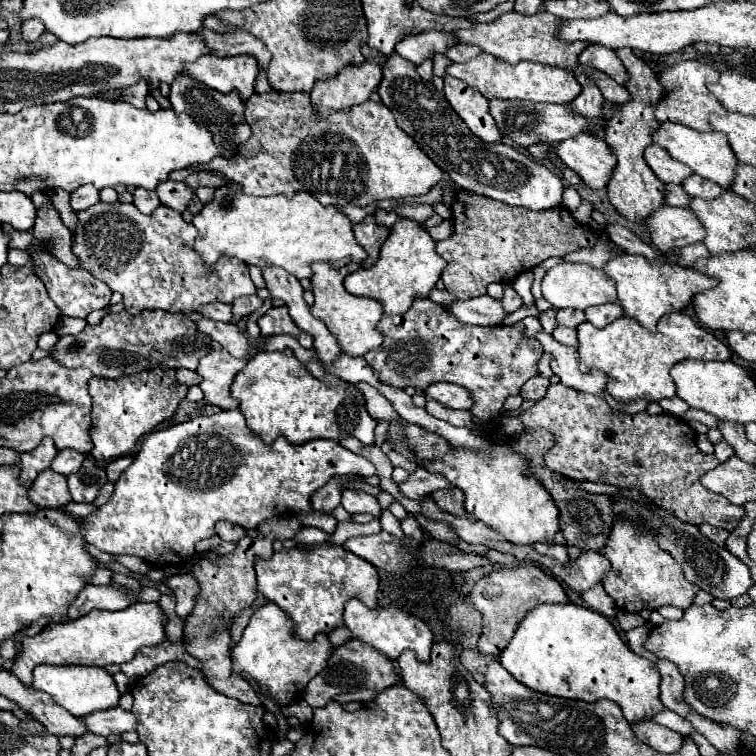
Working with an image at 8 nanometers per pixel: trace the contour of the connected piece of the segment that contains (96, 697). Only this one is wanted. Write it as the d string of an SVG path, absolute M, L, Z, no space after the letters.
M41 664L33 670L33 688L47 692L59 706L67 708L75 716L87 716L91 712L109 710L119 704L119 690L103 668L97 666L49 666Z

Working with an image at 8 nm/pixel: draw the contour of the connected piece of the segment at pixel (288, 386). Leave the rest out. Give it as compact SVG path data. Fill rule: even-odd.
M291 350L259 352L235 376L231 396L239 400L247 426L261 436L265 444L273 444L279 436L291 444L305 444L315 438L339 440L353 436L365 445L373 444L373 430L377 422L369 418L364 396L351 386L327 388L311 376Z

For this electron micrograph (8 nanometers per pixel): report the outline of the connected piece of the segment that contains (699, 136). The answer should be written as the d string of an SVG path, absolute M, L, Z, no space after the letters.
M661 122L659 128L653 132L653 142L657 146L663 146L665 150L669 150L675 160L689 166L695 174L699 174L711 182L717 182L725 190L731 186L737 158L723 132L697 132L689 126L681 126L675 122Z

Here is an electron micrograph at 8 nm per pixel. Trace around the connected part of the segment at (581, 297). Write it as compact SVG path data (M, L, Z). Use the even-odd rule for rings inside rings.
M557 264L551 268L545 278L543 278L543 298L551 302L553 308L575 308L575 310L585 310L589 306L597 304L607 304L617 300L615 284L609 276L605 276L603 270L591 268L587 264Z

